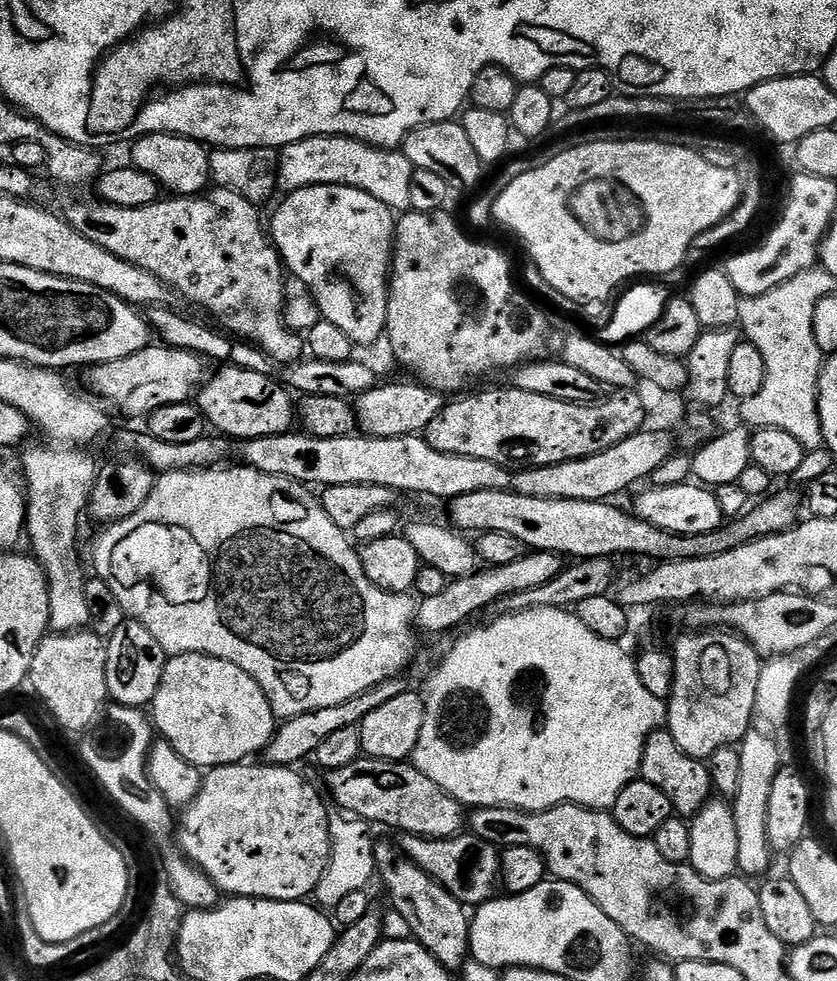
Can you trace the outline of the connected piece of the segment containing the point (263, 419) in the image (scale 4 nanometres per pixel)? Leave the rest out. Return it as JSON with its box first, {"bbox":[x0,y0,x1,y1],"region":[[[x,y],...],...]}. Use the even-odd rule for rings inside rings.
{"bbox":[198,367,298,442],"region":[[[225,367],[198,392],[200,413],[211,427],[213,424],[220,431],[217,433],[221,437],[243,442],[293,431],[298,420],[298,408],[293,393],[279,379],[250,369]]]}

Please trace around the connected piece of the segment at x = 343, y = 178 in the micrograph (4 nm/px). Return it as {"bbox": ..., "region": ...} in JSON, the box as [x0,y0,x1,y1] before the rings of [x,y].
{"bbox":[276,136,414,214],"region":[[[307,136],[302,142],[279,149],[278,157],[276,187],[281,193],[297,192],[310,186],[350,186],[378,198],[378,202],[391,208],[393,213],[403,214],[410,209],[410,178],[414,167],[400,150],[375,148],[349,136]]]}

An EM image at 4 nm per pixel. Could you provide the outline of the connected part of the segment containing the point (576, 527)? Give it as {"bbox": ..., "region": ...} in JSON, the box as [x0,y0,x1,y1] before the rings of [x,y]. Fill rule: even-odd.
{"bbox":[447,490,802,562],"region":[[[474,490],[472,494],[458,494],[458,498],[447,501],[447,519],[451,527],[465,534],[479,534],[499,530],[501,534],[511,534],[518,538],[518,542],[524,544],[525,549],[533,552],[553,552],[562,558],[575,558],[576,560],[589,560],[590,558],[621,558],[620,556],[645,556],[648,562],[663,562],[666,560],[685,560],[686,558],[710,558],[714,554],[726,554],[738,546],[742,546],[751,540],[766,538],[770,534],[785,532],[795,528],[801,519],[802,496],[796,492],[773,491],[763,497],[759,502],[753,503],[748,511],[737,520],[730,520],[721,524],[718,530],[706,534],[694,534],[683,536],[662,530],[650,522],[646,522],[641,516],[631,511],[623,512],[615,508],[615,503],[595,500],[594,502],[582,502],[581,500],[555,500],[554,498],[530,498],[526,494],[518,494],[511,490]]]}

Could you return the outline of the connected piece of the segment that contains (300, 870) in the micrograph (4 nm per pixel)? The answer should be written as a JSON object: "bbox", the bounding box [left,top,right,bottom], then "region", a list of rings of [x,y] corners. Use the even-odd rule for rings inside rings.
{"bbox":[174,762,331,900],"region":[[[256,762],[224,764],[205,775],[198,798],[179,813],[174,828],[175,843],[180,843],[179,851],[229,897],[304,900],[315,893],[331,858],[329,805],[323,795],[316,793],[315,786],[307,784],[296,770],[276,768],[267,762],[252,763]]]}

